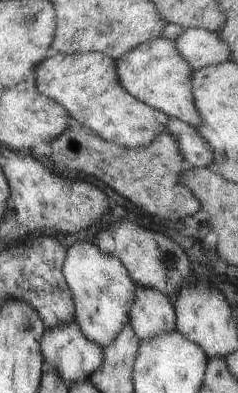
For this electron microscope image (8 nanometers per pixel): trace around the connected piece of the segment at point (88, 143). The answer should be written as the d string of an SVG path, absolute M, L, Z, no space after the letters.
M70 116L66 124L68 128L62 132L62 136L52 142L50 154L50 160L62 172L78 172L82 176L96 178L132 204L136 204L138 208L142 208L144 212L154 214L158 218L172 219L180 223L188 216L200 215L198 198L180 182L180 174L184 172L187 163L172 134L162 132L158 134L156 142L146 147L126 148L114 142L106 142L82 122Z

